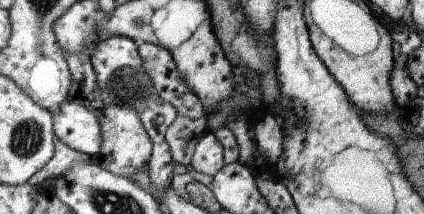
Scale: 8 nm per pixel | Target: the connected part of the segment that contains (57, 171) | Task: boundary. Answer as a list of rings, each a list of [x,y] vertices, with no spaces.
[[[54,136],[55,154],[38,173],[32,176],[32,183],[36,186],[41,186],[43,182],[49,178],[50,175],[59,177],[67,168],[71,168],[73,164],[79,162],[90,161],[89,155],[72,150],[60,138]]]

